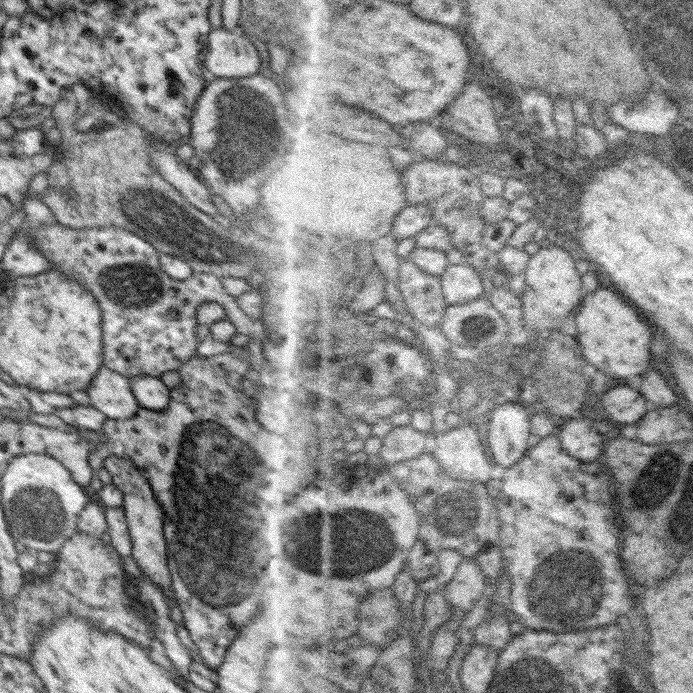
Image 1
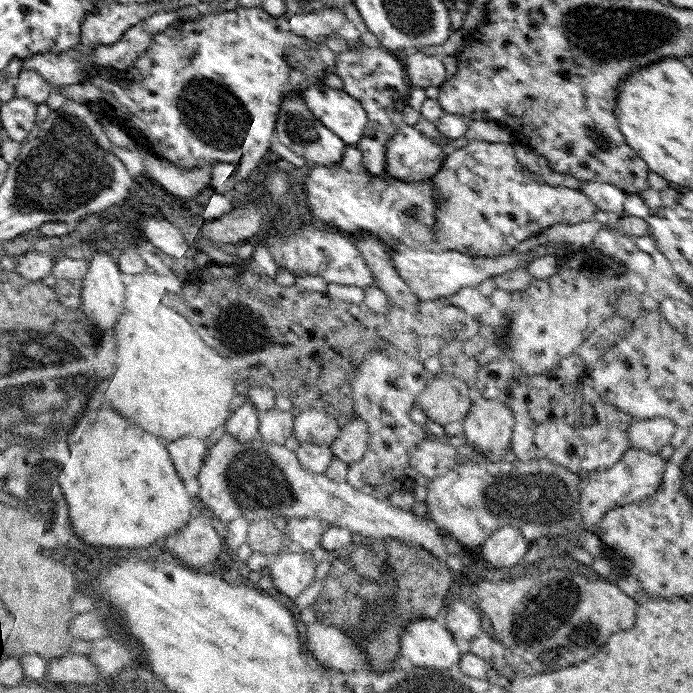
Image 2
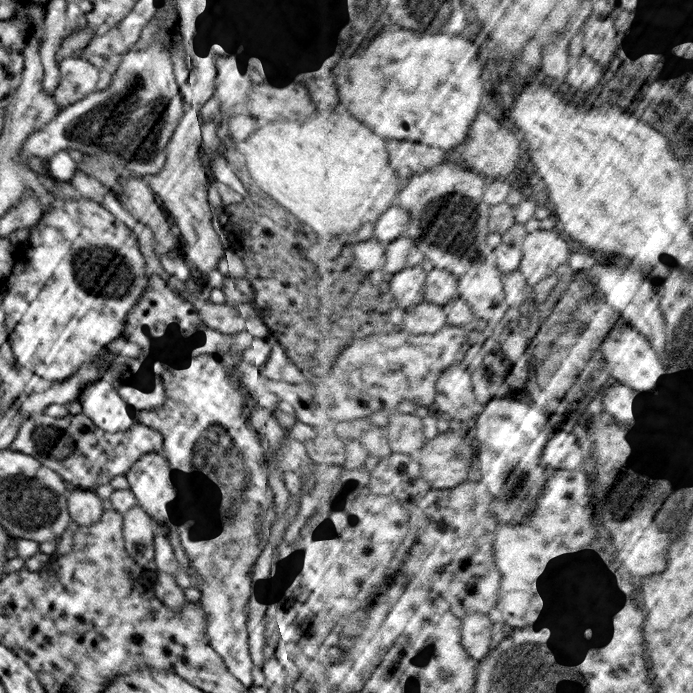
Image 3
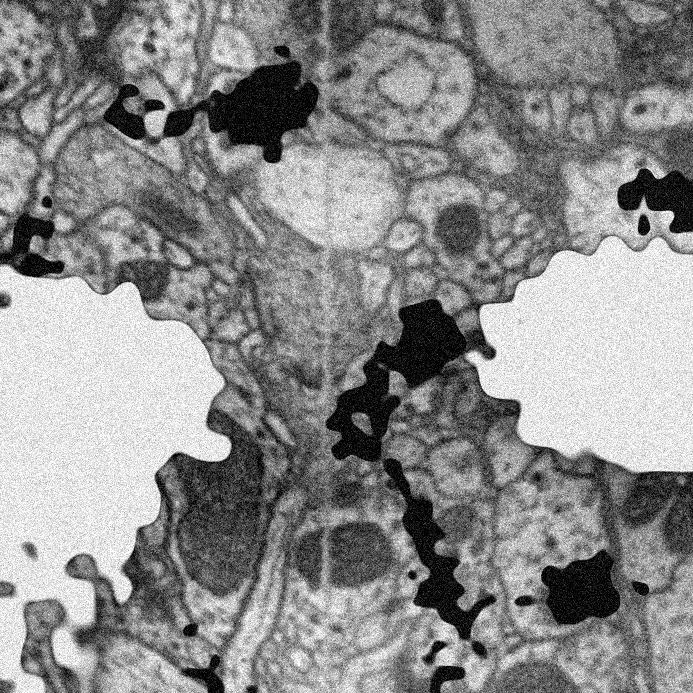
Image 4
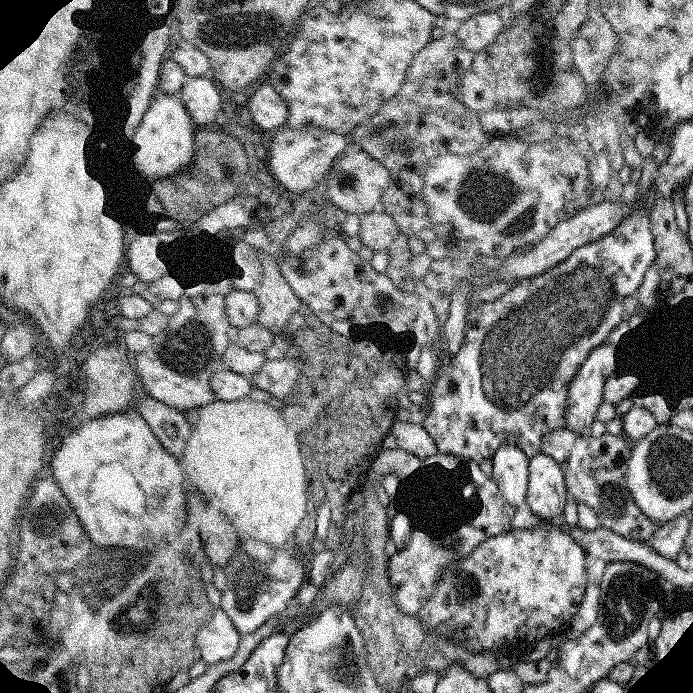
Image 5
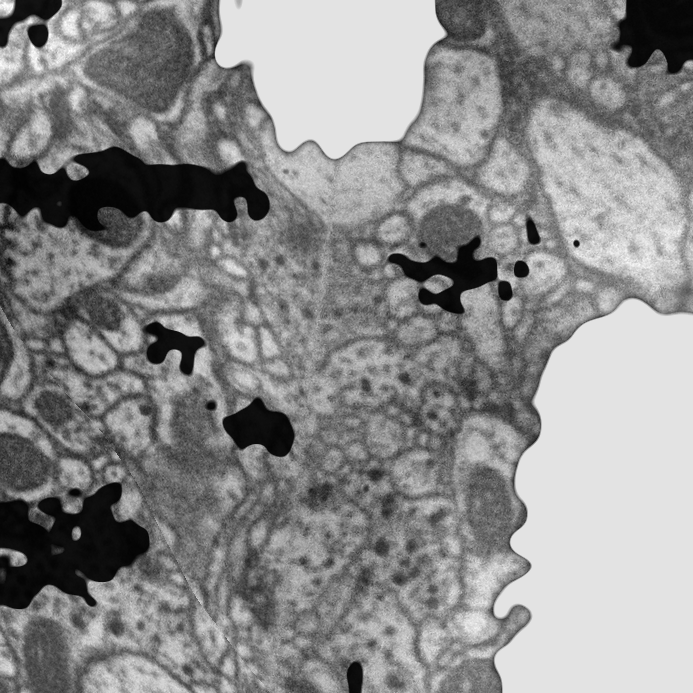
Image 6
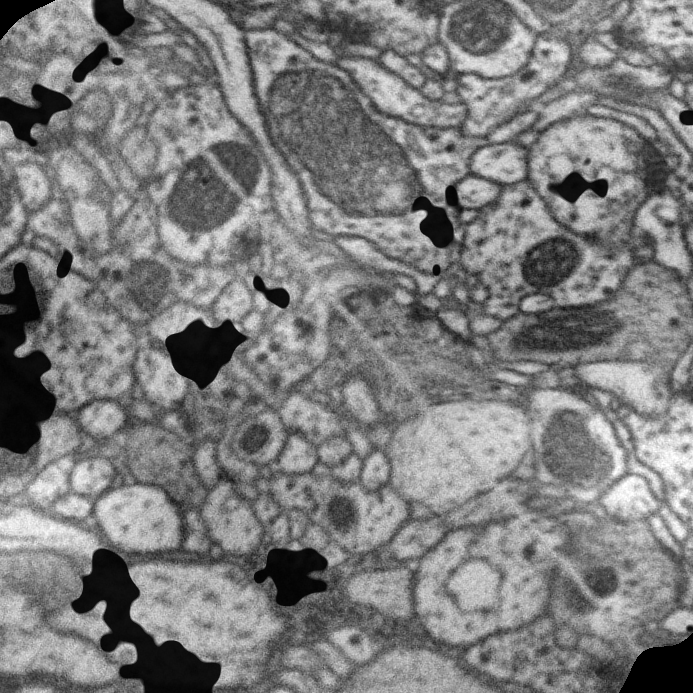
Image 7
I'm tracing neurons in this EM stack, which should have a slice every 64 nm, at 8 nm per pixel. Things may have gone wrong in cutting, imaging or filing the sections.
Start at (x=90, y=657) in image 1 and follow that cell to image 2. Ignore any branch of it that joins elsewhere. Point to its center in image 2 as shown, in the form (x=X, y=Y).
(x=687, y=138)

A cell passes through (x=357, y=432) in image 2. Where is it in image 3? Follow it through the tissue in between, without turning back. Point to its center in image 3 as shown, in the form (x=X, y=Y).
(x=427, y=318)

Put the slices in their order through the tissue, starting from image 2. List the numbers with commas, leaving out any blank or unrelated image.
2, 6, 3, 5, 4, 7, 1

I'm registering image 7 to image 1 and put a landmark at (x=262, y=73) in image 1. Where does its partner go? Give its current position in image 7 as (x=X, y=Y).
(x=598, y=506)

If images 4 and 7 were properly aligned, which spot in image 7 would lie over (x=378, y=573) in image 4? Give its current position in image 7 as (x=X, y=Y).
(x=174, y=196)

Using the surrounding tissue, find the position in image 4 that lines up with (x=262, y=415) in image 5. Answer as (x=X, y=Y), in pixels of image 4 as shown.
(x=357, y=238)

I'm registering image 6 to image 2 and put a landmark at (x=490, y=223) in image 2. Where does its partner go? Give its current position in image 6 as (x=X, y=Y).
(x=210, y=492)

